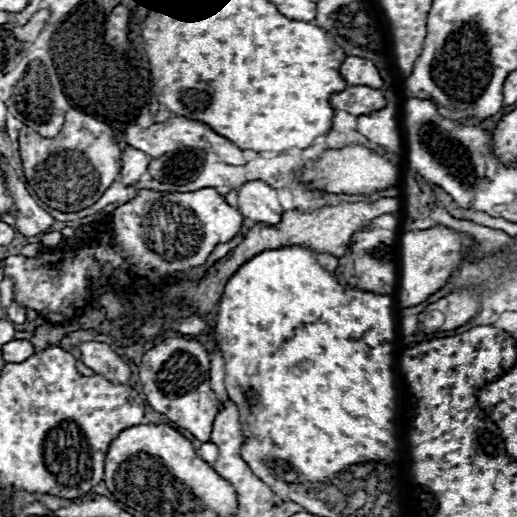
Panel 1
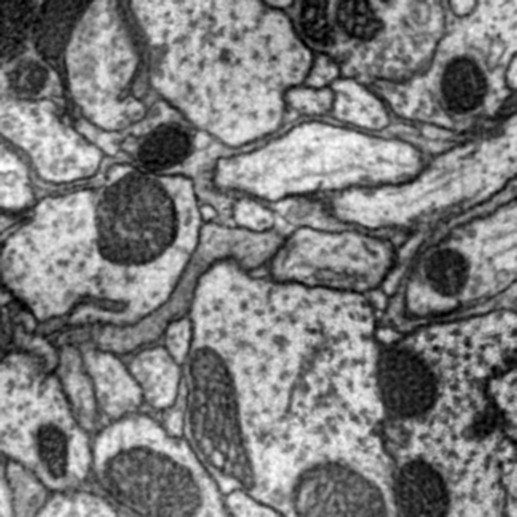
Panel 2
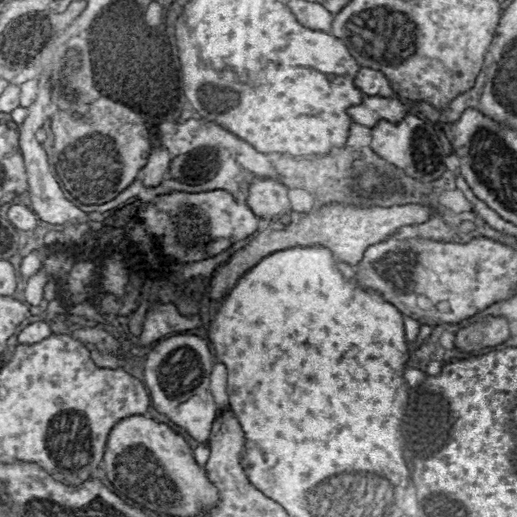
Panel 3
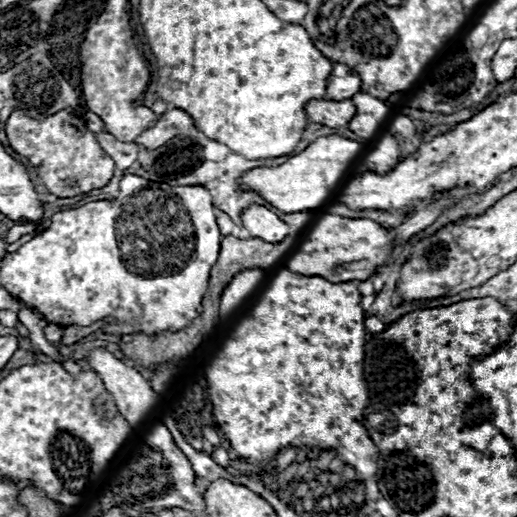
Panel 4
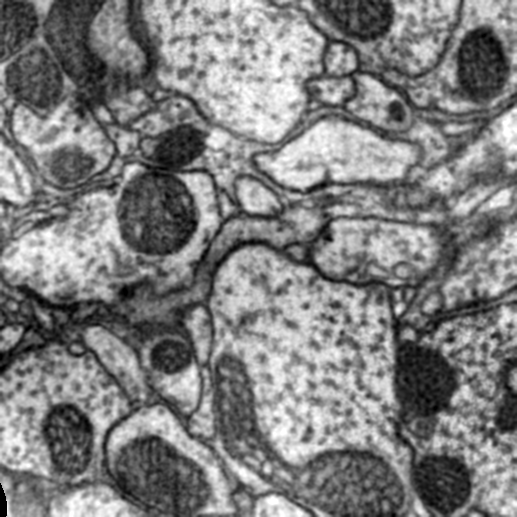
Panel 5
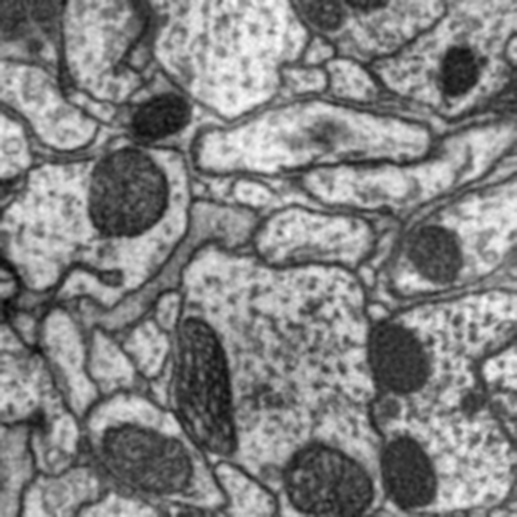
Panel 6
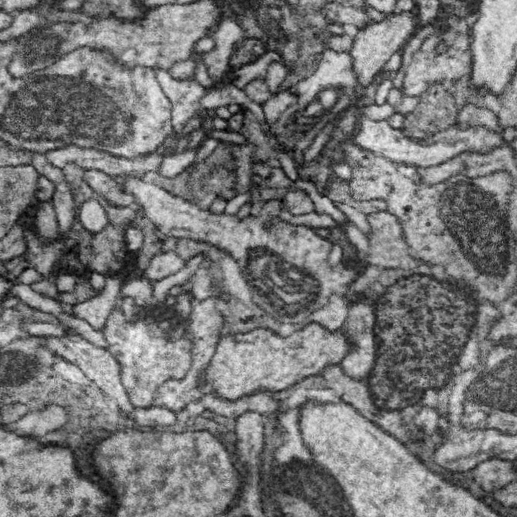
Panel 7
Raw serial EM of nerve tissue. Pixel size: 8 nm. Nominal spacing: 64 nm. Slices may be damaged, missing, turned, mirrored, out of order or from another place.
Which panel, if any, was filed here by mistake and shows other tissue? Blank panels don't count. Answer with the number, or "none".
7

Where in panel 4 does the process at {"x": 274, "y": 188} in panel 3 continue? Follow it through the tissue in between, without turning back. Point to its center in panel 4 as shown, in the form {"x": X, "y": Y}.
{"x": 258, "y": 220}

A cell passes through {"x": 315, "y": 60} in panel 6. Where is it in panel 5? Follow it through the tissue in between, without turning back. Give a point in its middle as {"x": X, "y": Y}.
{"x": 340, "y": 60}

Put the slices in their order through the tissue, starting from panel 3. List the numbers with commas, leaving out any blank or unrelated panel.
3, 1, 5, 4, 2, 6

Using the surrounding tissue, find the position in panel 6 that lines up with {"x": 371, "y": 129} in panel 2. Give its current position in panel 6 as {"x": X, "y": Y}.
{"x": 367, "y": 107}

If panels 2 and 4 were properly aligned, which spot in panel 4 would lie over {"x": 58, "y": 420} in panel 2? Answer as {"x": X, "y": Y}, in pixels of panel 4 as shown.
{"x": 79, "y": 437}

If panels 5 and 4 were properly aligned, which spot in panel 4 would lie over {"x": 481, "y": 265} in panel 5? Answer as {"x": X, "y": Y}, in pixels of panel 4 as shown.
{"x": 449, "y": 262}

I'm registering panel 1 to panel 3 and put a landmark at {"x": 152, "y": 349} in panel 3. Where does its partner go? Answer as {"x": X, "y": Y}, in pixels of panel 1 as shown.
{"x": 147, "y": 354}

